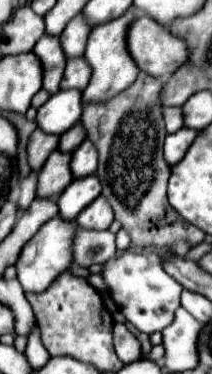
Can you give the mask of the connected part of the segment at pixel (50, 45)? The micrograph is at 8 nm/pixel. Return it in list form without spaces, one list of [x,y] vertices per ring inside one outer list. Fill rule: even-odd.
[[[45,34],[33,48],[33,52],[43,60],[43,88],[47,88],[51,94],[59,90],[59,82],[63,78],[65,70],[65,54],[59,42],[59,36]]]

